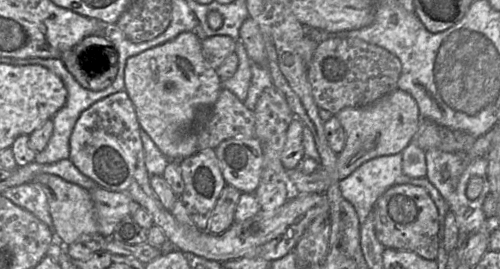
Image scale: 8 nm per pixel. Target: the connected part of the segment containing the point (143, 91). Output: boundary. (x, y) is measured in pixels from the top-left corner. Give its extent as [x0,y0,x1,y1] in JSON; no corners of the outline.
[124,31,222,161]

